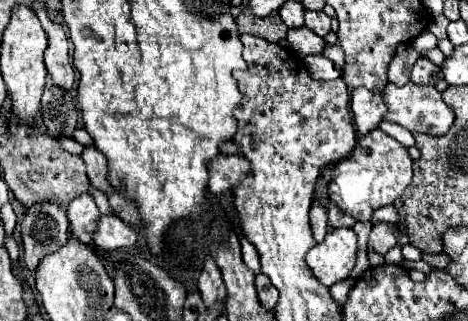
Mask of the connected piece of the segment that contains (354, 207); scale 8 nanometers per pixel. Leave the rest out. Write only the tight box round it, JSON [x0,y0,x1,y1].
[328,129,414,221]

